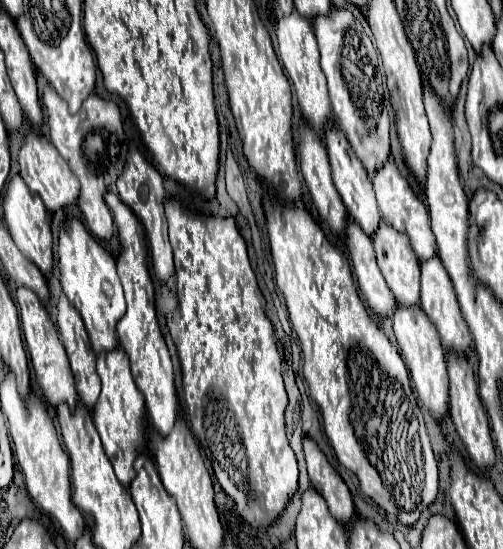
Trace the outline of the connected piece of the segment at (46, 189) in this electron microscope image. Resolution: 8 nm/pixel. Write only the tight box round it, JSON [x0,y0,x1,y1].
[19,134,79,212]

